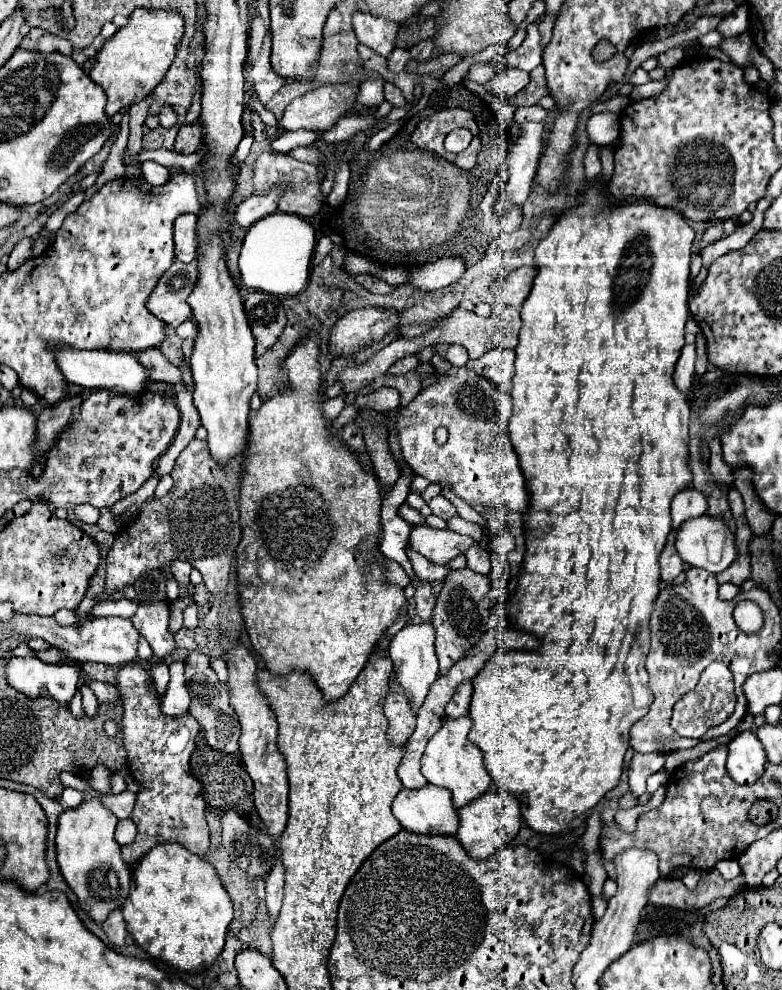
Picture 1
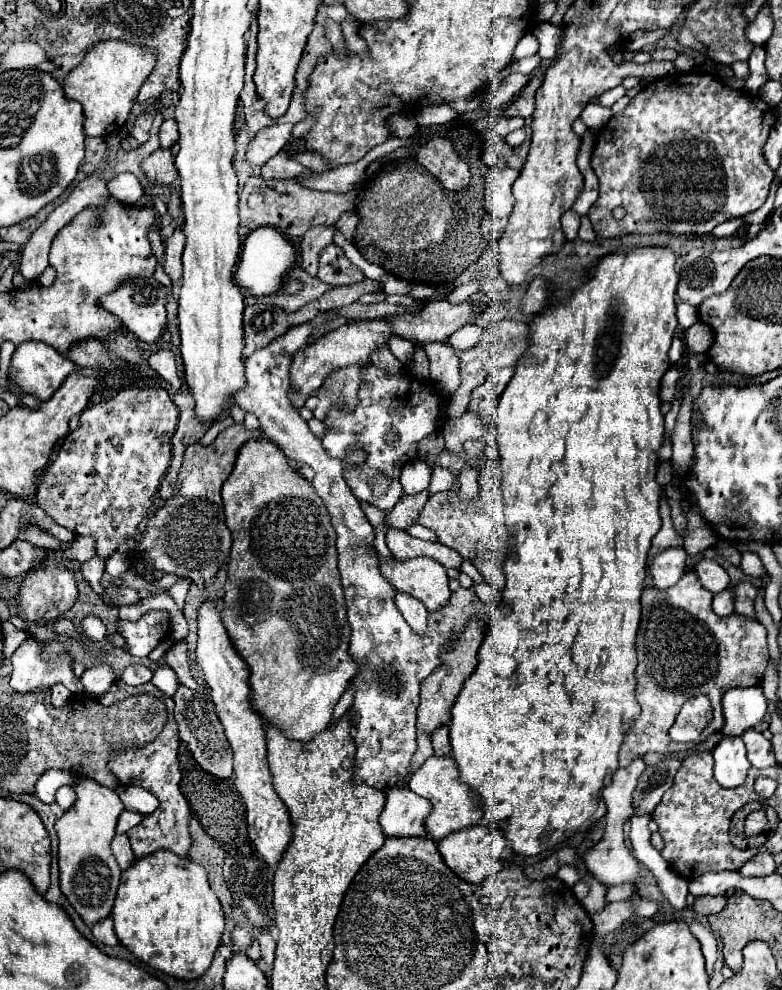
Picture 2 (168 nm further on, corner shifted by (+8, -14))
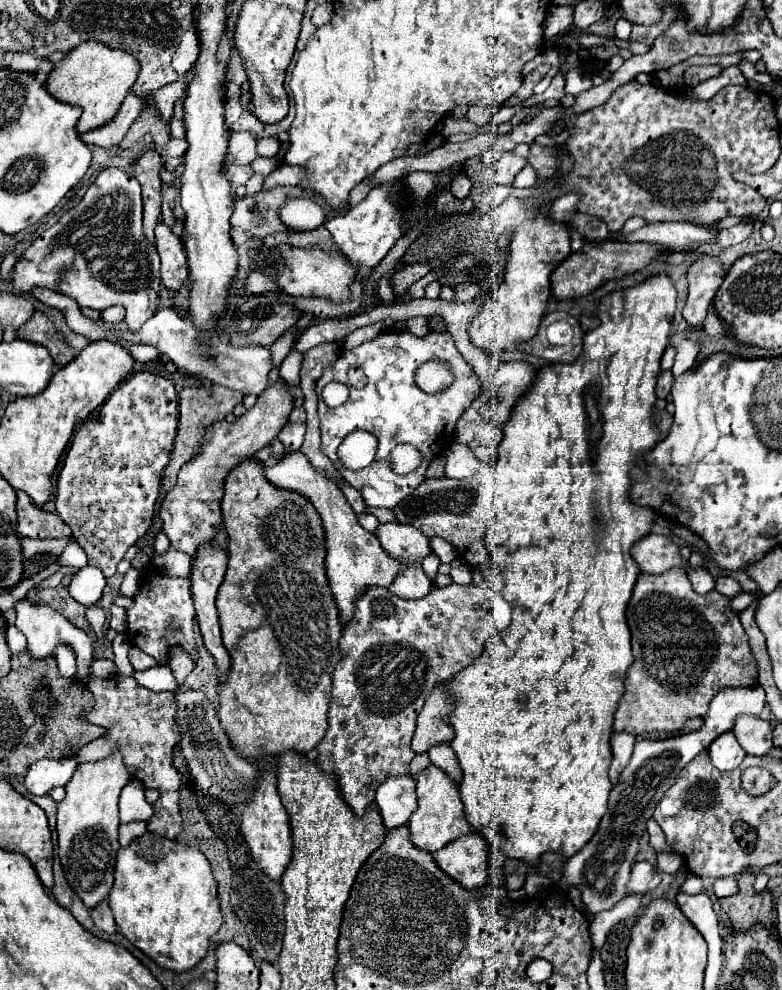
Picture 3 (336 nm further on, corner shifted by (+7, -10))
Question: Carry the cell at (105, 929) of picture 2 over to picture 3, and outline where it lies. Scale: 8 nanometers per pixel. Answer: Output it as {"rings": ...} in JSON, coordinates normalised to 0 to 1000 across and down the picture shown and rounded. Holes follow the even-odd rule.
{"rings":[[[137,910],[127,912],[127,916],[121,916],[116,920],[116,928],[119,928],[119,932],[129,940],[134,940],[134,942],[150,942],[150,934],[147,934],[147,928],[145,928],[145,922],[142,922]]]}

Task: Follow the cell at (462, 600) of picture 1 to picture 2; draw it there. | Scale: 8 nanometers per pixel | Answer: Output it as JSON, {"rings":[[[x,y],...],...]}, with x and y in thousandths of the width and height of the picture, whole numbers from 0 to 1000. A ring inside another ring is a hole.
{"rings":[[[604,627],[588,641],[586,641],[586,649],[578,658],[573,658],[570,662],[570,668],[550,682],[550,686],[545,686],[540,690],[540,698],[537,698],[537,712],[535,712],[535,740],[545,740],[545,742],[552,742],[560,734],[565,732],[573,732],[575,730],[575,714],[581,712],[591,692],[593,692],[593,686],[598,686],[609,672],[611,672],[611,666],[609,666],[609,660],[616,652],[616,637],[614,637],[614,629],[611,627]]]}

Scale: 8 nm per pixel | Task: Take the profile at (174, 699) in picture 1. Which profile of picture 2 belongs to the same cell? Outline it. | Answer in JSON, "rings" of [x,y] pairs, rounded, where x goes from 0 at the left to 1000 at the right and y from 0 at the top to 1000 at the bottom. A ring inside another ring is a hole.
{"rings":[[[205,672],[202,676],[197,676],[194,690],[197,690],[207,700],[212,700],[215,704],[220,704],[220,702],[225,700],[225,696],[228,696],[225,680],[223,680],[215,672]]]}

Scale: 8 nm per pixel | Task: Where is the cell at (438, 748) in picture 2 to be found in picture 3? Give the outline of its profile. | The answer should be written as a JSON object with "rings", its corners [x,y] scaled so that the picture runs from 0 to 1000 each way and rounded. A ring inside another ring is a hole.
{"rings":[[[559,751],[546,761],[549,761],[549,767],[551,767],[554,773],[559,773],[561,777],[566,777],[584,791],[590,789],[590,775],[587,775],[584,763],[577,759],[574,751]]]}

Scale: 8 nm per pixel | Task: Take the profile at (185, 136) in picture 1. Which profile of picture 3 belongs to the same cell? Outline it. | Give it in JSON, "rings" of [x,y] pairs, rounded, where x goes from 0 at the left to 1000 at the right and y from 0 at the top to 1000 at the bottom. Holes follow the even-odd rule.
{"rings":[[[193,151],[173,163],[173,181],[183,191],[183,235],[191,245],[198,247],[198,227],[206,223],[206,157]]]}

